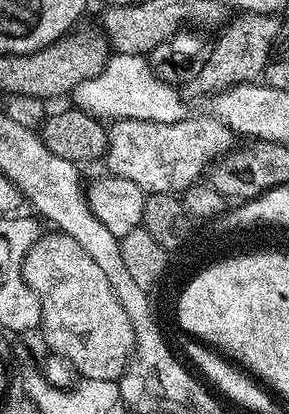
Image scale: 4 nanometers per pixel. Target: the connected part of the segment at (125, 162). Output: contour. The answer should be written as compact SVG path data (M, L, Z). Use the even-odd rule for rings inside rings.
M186 116L177 123L153 123L147 120L119 119L107 126L109 143L103 162L119 178L139 184L146 195L184 192L210 169L218 157L228 154L235 146L235 134L220 118Z

